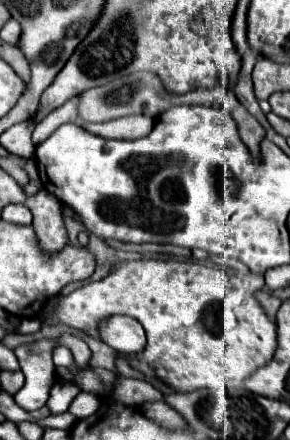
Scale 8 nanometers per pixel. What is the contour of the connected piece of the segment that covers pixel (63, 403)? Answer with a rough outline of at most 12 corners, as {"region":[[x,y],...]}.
{"region":[[58,382],[48,398],[50,414],[68,410],[80,388]]}

